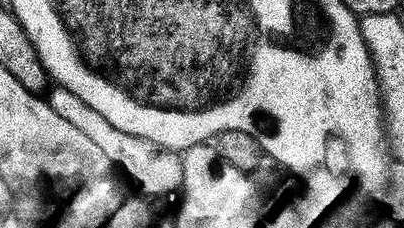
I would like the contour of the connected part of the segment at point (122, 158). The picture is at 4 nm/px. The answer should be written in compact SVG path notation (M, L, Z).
M59 85L55 86L54 89L51 95L48 95L48 100L56 113L60 114L62 119L66 119L68 123L78 130L85 132L104 154L110 157L111 161L124 175L126 173L134 182L140 185L143 190L140 191L143 194L162 195L172 191L177 192L181 188L183 183L183 163L181 156L177 152L165 150L143 137L120 131L119 128L110 124L108 119L102 121L104 115L84 103L74 92Z

